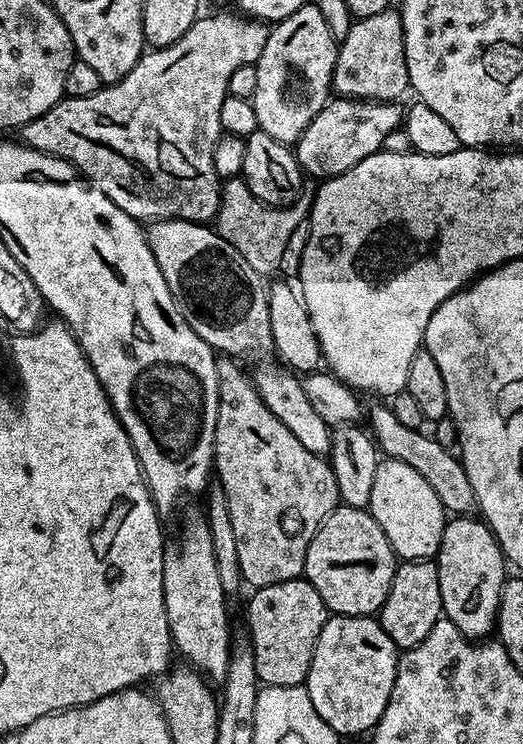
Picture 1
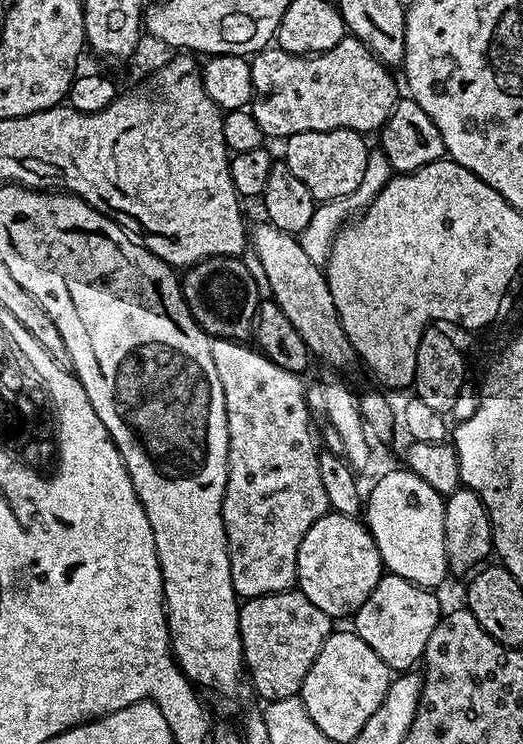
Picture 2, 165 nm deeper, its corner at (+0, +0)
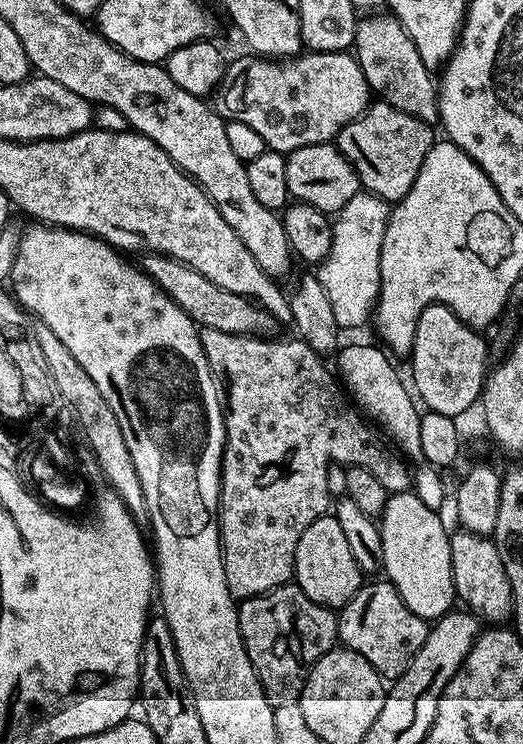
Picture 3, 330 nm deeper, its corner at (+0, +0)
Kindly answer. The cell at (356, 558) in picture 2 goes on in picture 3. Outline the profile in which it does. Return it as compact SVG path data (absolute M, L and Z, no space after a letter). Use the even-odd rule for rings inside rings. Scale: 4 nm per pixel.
M335 515L319 516L298 538L296 547L296 570L294 582L314 602L324 608L339 610L360 588L362 573L358 562L354 562L354 553L346 543L346 534L342 534L342 526L338 526Z

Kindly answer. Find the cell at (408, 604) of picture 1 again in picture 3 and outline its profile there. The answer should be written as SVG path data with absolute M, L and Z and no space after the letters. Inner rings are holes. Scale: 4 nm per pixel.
M380 578L377 584L361 583L360 588L338 612L338 640L354 654L362 654L370 666L385 681L394 682L410 666L414 654L422 650L422 642L428 637L429 621L418 618L387 579Z

